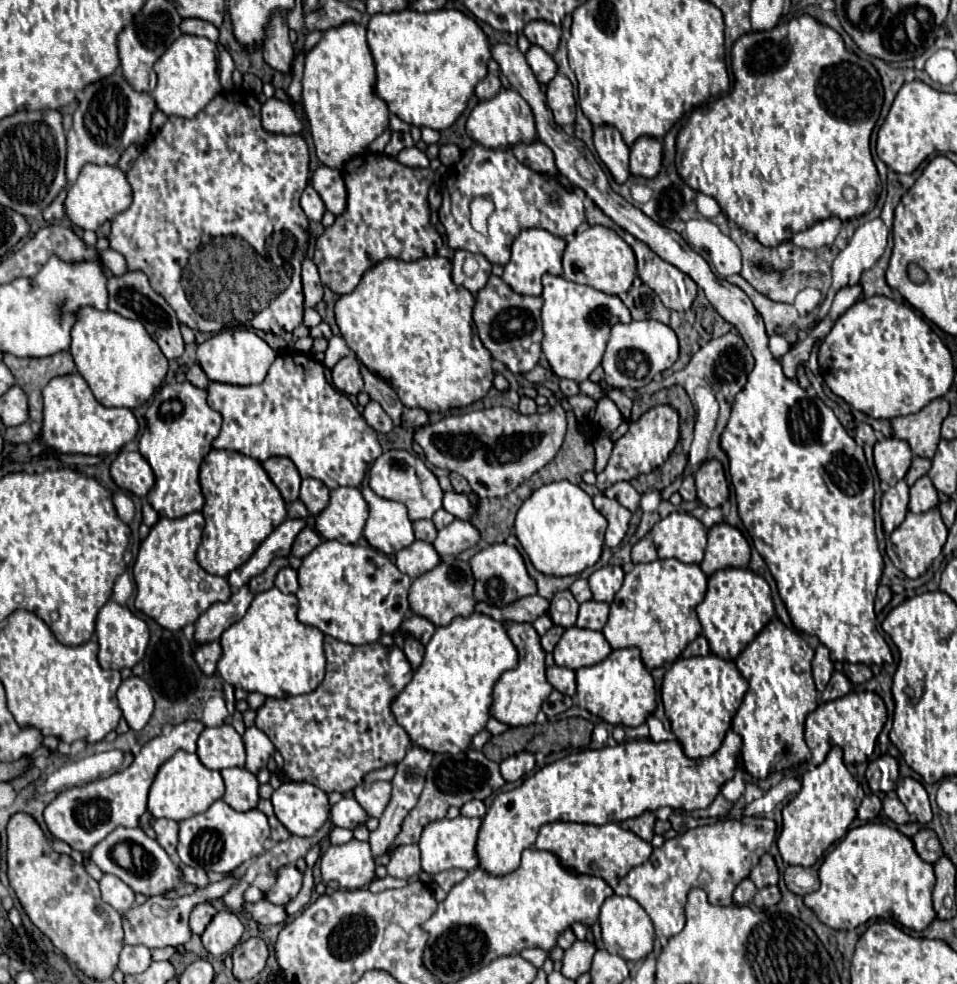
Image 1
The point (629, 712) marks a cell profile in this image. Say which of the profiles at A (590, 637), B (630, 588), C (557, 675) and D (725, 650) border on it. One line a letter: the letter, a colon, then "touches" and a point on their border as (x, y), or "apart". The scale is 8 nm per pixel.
A: touches (594, 664)
B: touches (639, 653)
C: touches (575, 684)
D: apart

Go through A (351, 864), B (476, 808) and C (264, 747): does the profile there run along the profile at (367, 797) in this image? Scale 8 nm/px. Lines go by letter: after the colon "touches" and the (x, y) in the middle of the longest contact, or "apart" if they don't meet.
A: apart
B: apart
C: apart

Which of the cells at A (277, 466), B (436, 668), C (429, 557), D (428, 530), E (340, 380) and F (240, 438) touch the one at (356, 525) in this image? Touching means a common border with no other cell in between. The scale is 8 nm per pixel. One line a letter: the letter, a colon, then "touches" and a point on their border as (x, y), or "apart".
A: apart
B: apart
C: apart
D: apart
E: apart
F: touches (346, 486)

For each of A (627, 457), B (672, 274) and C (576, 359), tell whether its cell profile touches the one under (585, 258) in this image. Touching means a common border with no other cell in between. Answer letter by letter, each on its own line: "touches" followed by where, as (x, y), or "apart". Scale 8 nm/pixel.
A: apart
B: touches (636, 260)
C: touches (590, 286)

